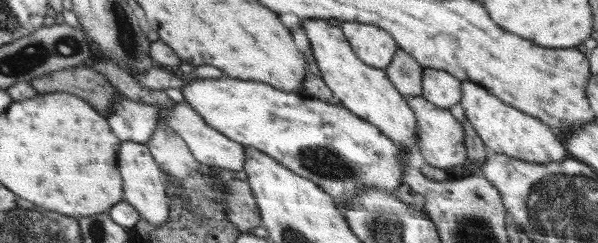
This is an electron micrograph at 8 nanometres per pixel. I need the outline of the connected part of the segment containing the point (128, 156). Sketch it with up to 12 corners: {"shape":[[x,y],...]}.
{"shape":[[124,142],[125,202],[143,220],[167,224],[165,173],[148,146]]}

